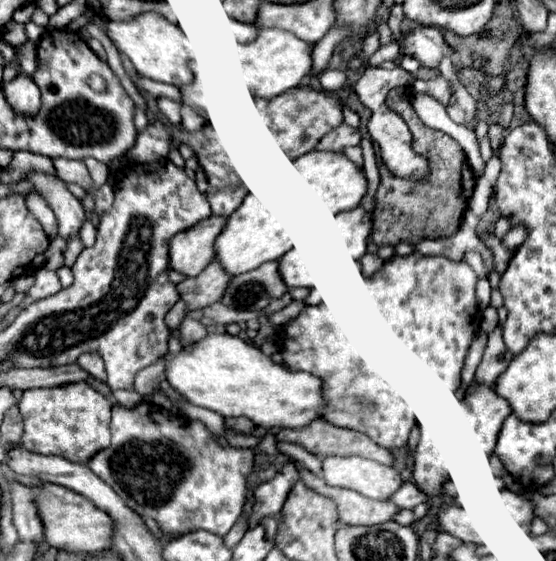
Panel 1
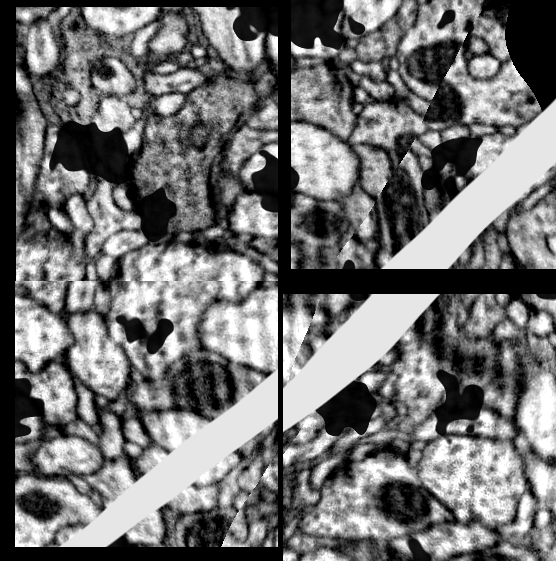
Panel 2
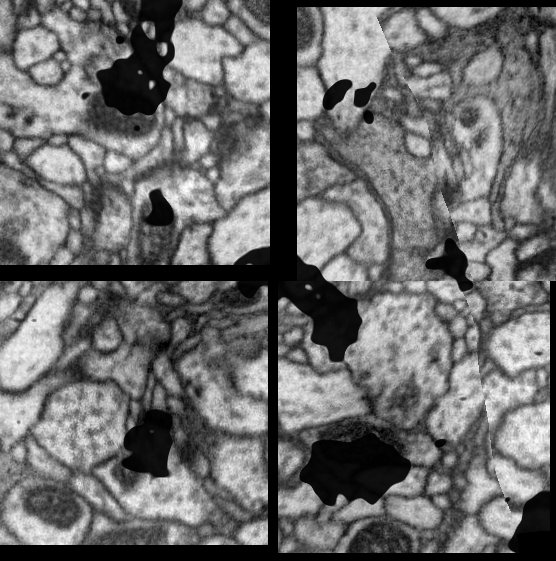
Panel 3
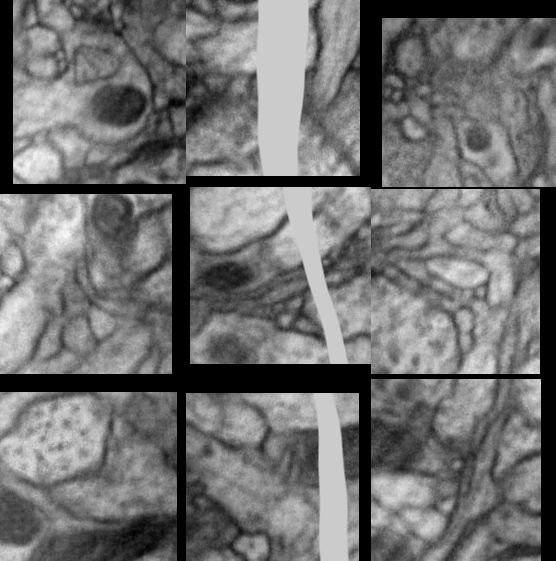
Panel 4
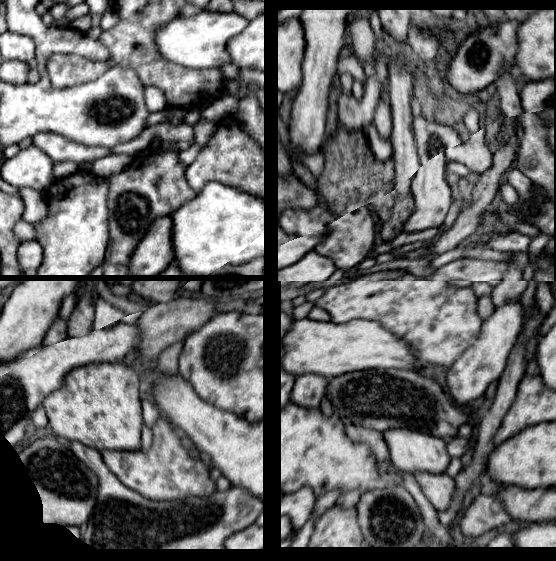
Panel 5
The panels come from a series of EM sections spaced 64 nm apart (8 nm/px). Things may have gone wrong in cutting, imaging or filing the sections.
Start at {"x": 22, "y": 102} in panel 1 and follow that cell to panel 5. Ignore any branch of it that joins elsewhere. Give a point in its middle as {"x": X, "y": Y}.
{"x": 14, "y": 72}

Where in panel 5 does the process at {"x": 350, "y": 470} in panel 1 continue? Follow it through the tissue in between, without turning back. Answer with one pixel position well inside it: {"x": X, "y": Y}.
{"x": 405, "y": 449}

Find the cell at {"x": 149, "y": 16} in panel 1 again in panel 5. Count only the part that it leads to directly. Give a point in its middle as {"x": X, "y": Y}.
{"x": 200, "y": 41}

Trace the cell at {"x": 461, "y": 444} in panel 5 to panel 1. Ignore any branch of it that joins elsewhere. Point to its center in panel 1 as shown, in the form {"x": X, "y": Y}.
{"x": 409, "y": 497}

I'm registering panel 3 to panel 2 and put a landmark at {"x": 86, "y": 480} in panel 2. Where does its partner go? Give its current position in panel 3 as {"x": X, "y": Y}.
{"x": 487, "y": 540}

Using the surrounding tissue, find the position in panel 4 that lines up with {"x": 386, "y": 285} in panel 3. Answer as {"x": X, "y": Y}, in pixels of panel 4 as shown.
{"x": 377, "y": 267}

